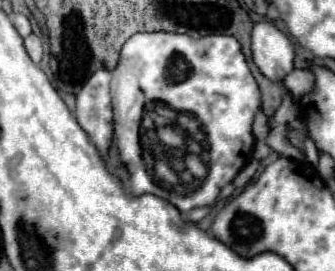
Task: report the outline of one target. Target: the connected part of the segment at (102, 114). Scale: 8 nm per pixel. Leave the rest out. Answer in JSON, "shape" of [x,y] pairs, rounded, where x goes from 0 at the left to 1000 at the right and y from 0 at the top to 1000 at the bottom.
{"shape":[[[304,251],[275,273],[227,354],[227,443],[304,568],[316,568],[334,524],[328,303],[334,266]]]}

